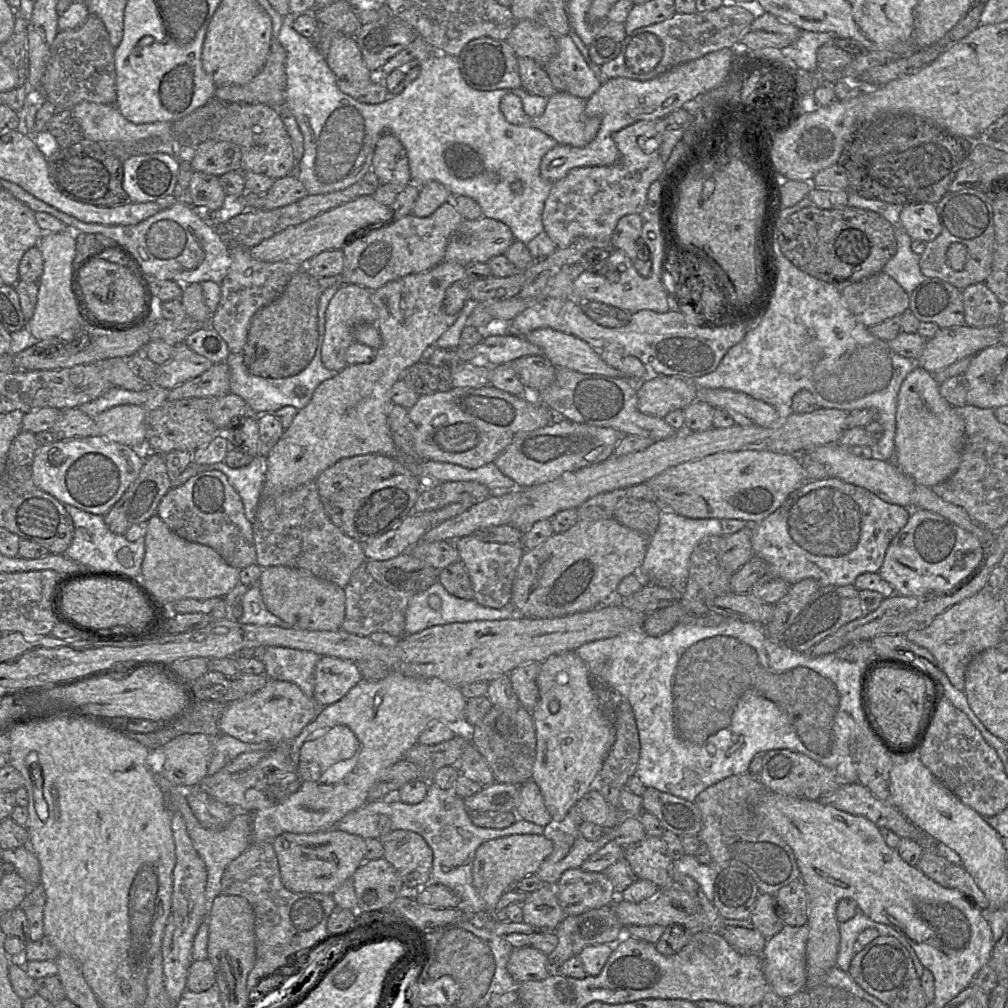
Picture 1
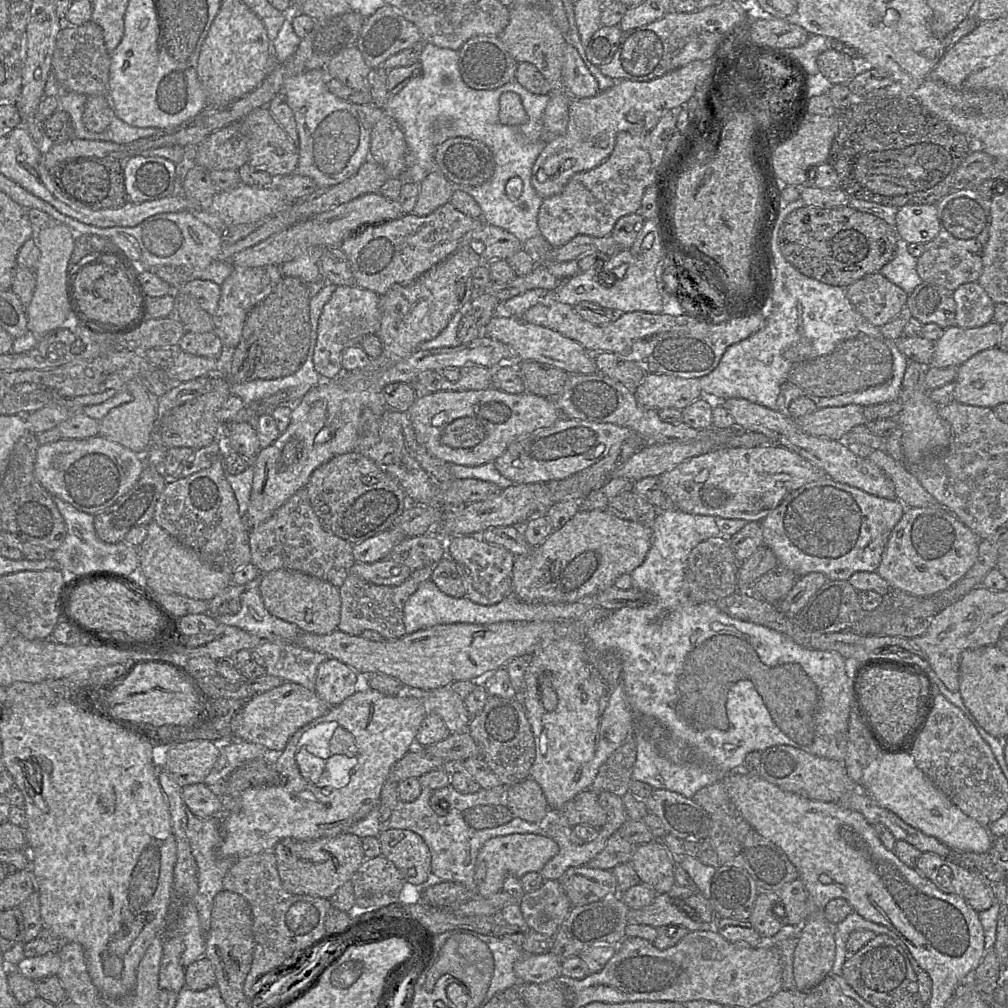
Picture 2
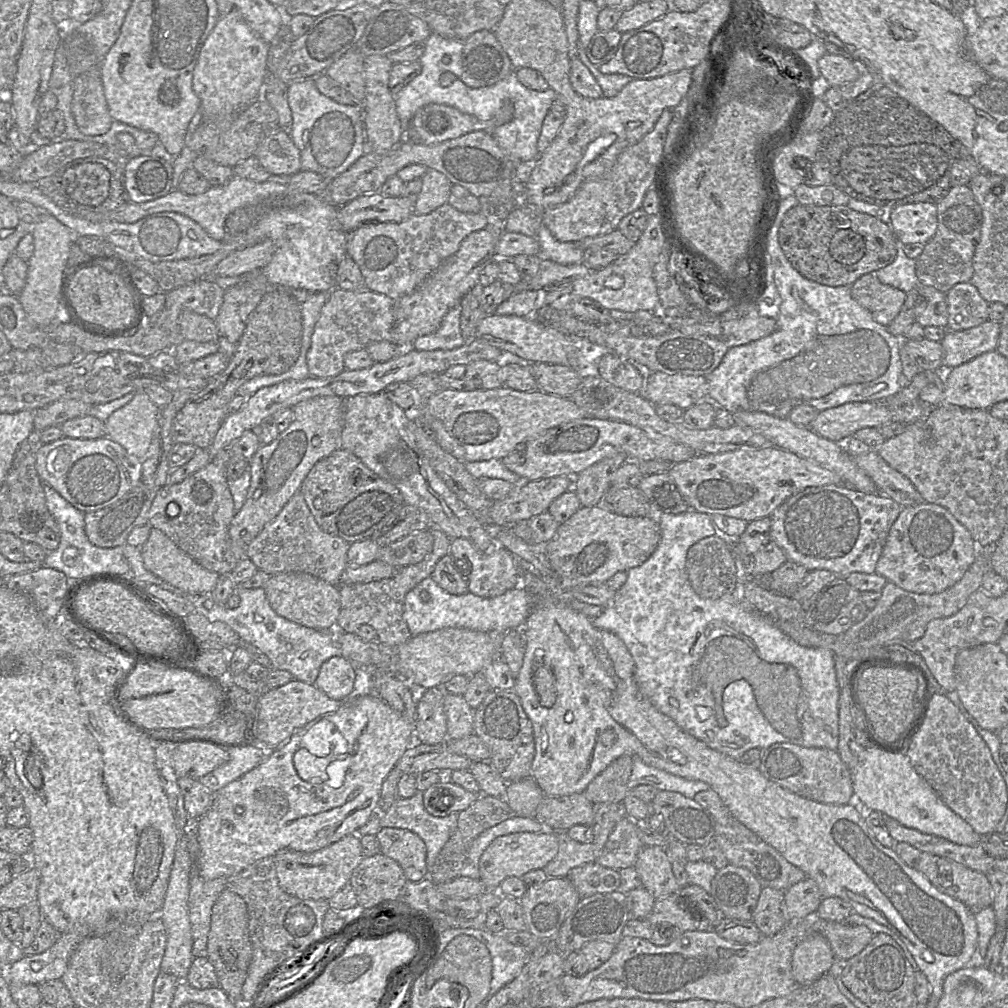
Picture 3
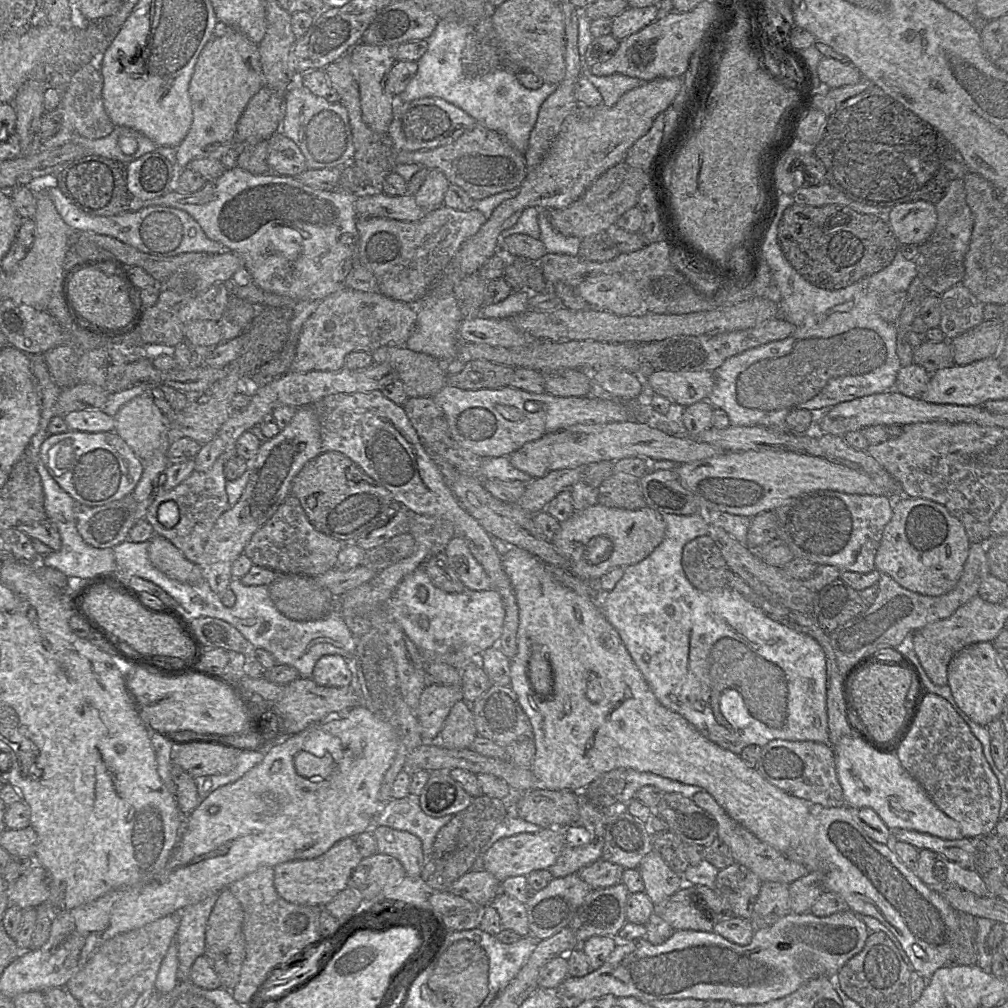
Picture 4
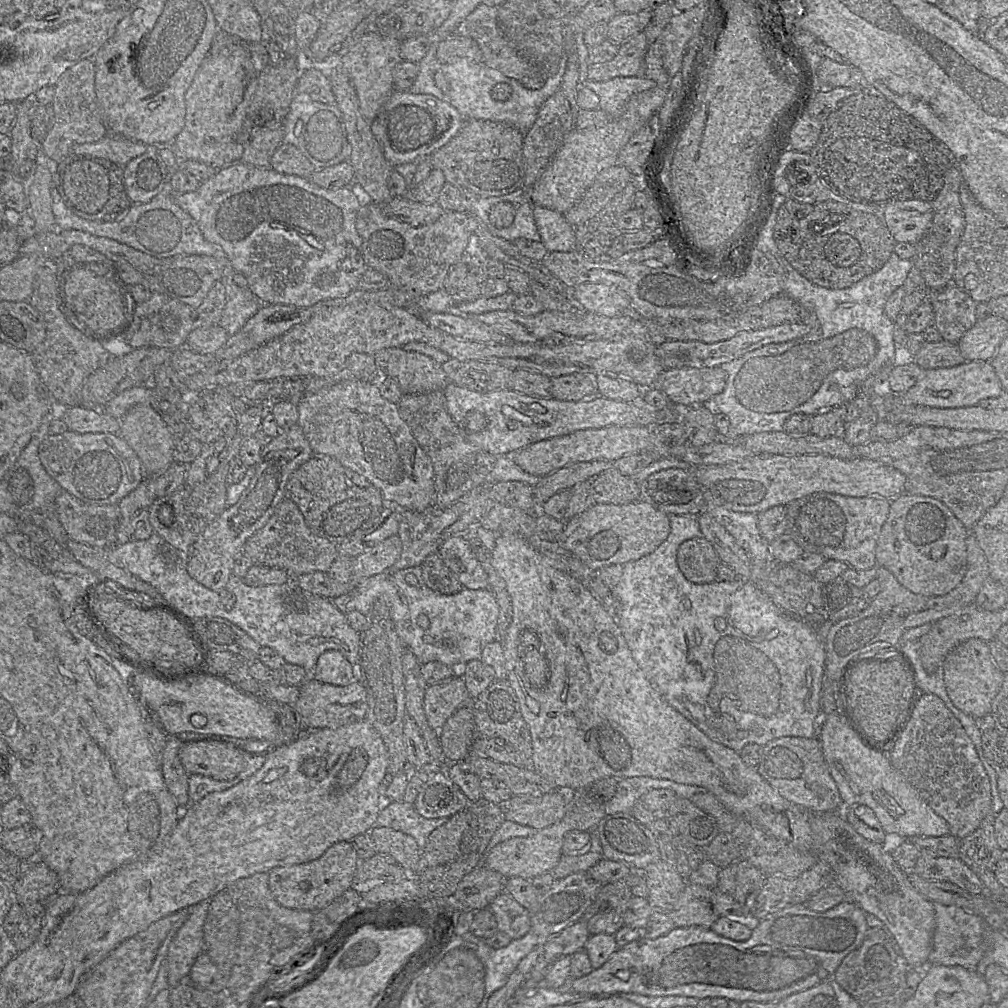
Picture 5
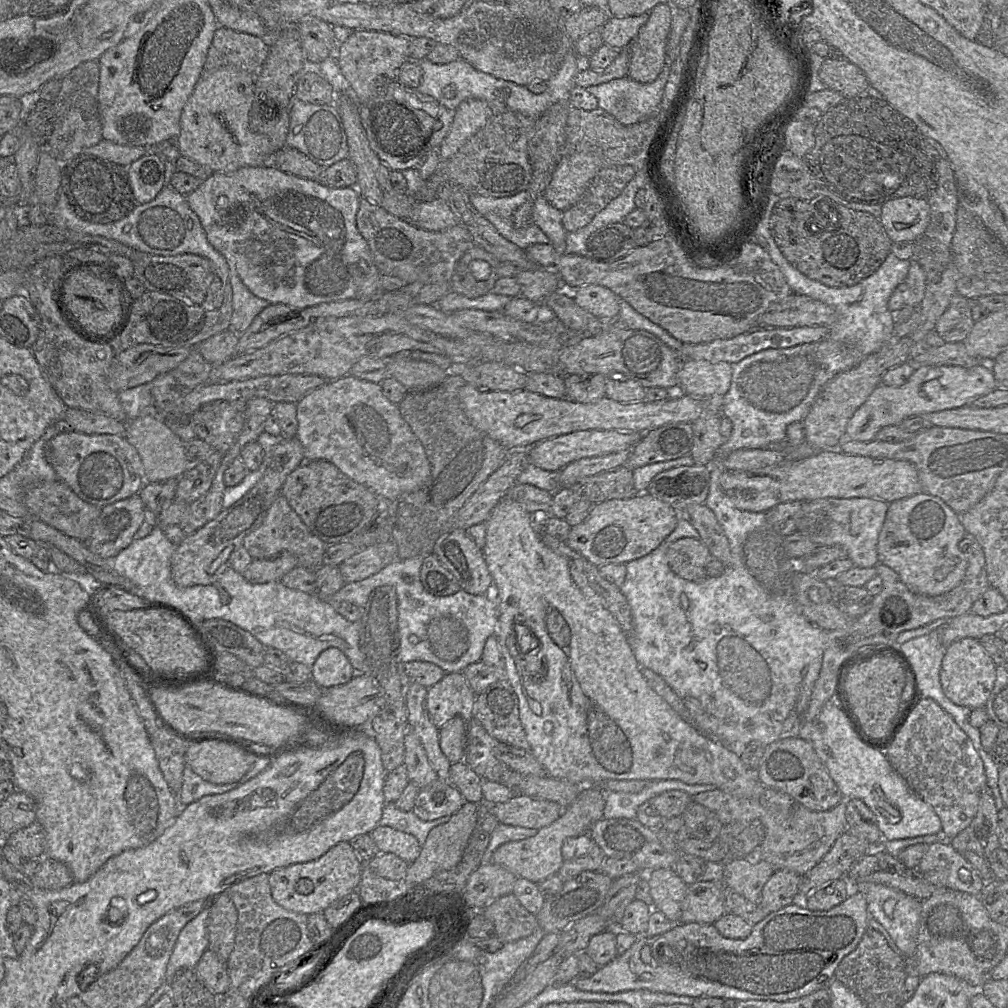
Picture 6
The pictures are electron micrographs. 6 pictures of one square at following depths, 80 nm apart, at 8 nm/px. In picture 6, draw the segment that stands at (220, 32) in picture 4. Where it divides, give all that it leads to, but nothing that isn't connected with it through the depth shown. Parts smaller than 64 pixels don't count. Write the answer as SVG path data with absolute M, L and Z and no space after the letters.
M225 66L202 75L181 114L180 133L176 141L180 155L212 173L271 165L274 152L269 137L253 133L249 128L254 89L255 76L236 66Z

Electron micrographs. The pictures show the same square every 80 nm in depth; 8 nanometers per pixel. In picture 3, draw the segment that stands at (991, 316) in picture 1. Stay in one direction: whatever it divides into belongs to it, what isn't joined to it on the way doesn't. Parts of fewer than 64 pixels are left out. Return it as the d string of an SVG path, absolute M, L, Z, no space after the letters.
M971 282L958 283L947 293L948 331L961 331L976 327L988 319L989 303Z

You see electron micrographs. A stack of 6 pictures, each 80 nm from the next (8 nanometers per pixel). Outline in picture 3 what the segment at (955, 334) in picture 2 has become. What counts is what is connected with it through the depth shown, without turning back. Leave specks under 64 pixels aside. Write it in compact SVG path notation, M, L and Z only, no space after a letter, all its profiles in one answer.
M1000 322L984 323L961 331L945 331L940 341L943 348L942 369L948 371L997 348Z

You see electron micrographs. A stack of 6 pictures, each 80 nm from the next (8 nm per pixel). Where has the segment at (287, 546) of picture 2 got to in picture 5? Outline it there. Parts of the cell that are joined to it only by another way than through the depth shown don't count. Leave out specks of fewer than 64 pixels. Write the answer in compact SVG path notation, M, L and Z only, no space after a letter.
M287 496L277 505L267 523L247 539L243 551L254 564L282 569L291 576L327 572L338 556L337 544L314 534L306 525L297 505Z

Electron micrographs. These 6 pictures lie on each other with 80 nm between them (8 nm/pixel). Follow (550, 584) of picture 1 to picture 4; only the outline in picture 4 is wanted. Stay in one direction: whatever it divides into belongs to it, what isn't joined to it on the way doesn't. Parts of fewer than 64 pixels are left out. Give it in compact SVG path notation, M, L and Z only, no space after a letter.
M595 504L582 511L574 512L560 525L560 530L551 541L556 552L563 556L576 576L589 581L598 581L614 568L626 568L645 559L665 538L666 525L662 515L646 506L639 510L610 508Z

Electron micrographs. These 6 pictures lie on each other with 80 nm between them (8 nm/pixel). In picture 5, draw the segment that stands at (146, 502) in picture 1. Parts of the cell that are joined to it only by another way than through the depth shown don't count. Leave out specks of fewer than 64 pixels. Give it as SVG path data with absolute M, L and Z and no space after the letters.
M63 490L55 500L57 517L68 537L92 547L115 544L119 521L117 504L87 504Z

